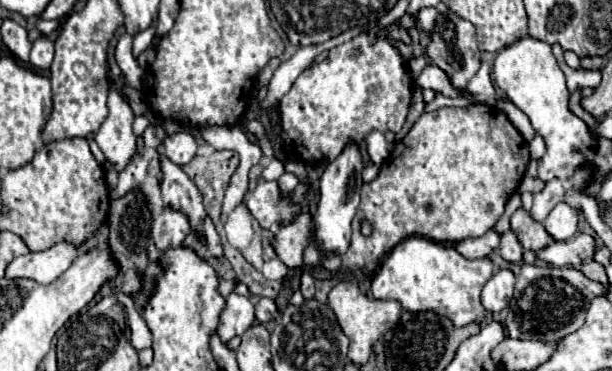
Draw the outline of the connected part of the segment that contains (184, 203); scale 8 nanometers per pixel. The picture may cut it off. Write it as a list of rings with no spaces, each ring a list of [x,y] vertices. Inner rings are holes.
[[[163,144],[157,148],[159,152],[159,164],[163,172],[161,180],[161,196],[163,202],[169,206],[175,206],[177,210],[183,210],[191,222],[191,228],[201,234],[201,220],[205,218],[205,208],[203,208],[203,196],[195,182],[165,156]]]

